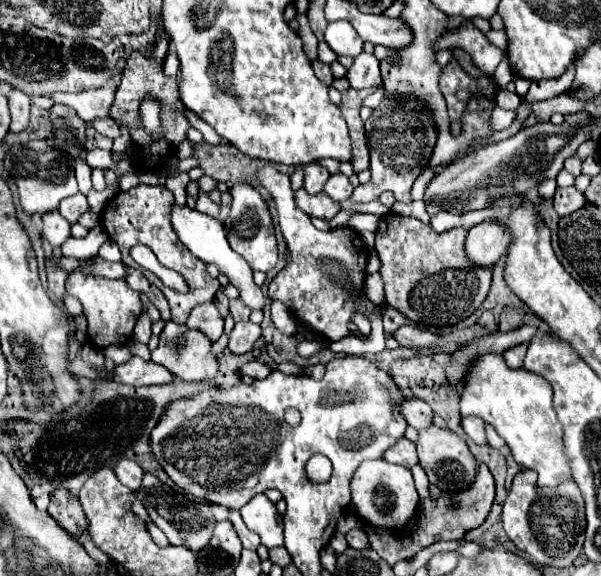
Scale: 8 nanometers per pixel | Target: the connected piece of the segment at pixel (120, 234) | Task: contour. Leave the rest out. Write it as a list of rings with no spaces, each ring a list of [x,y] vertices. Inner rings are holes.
[[[140,185],[136,189],[130,189],[130,191],[120,191],[116,197],[112,197],[106,207],[104,207],[104,213],[102,213],[102,219],[104,219],[104,229],[108,231],[110,239],[116,241],[116,245],[120,247],[120,253],[122,253],[122,261],[130,267],[138,267],[144,277],[154,283],[164,295],[169,303],[170,309],[172,309],[172,321],[176,323],[186,323],[192,307],[196,305],[202,305],[202,303],[208,303],[208,301],[214,301],[214,295],[220,287],[218,279],[212,277],[206,269],[206,265],[196,259],[178,239],[176,239],[176,233],[172,231],[172,225],[170,225],[170,207],[172,207],[172,201],[174,201],[174,195],[164,189],[164,187],[146,187],[146,185]],[[136,243],[144,243],[148,245],[154,255],[158,257],[158,261],[168,267],[168,269],[174,269],[178,271],[186,285],[188,285],[188,291],[186,293],[178,293],[170,287],[166,287],[152,271],[146,271],[142,269],[140,265],[136,265],[136,261],[130,257],[130,249],[136,245]]]

